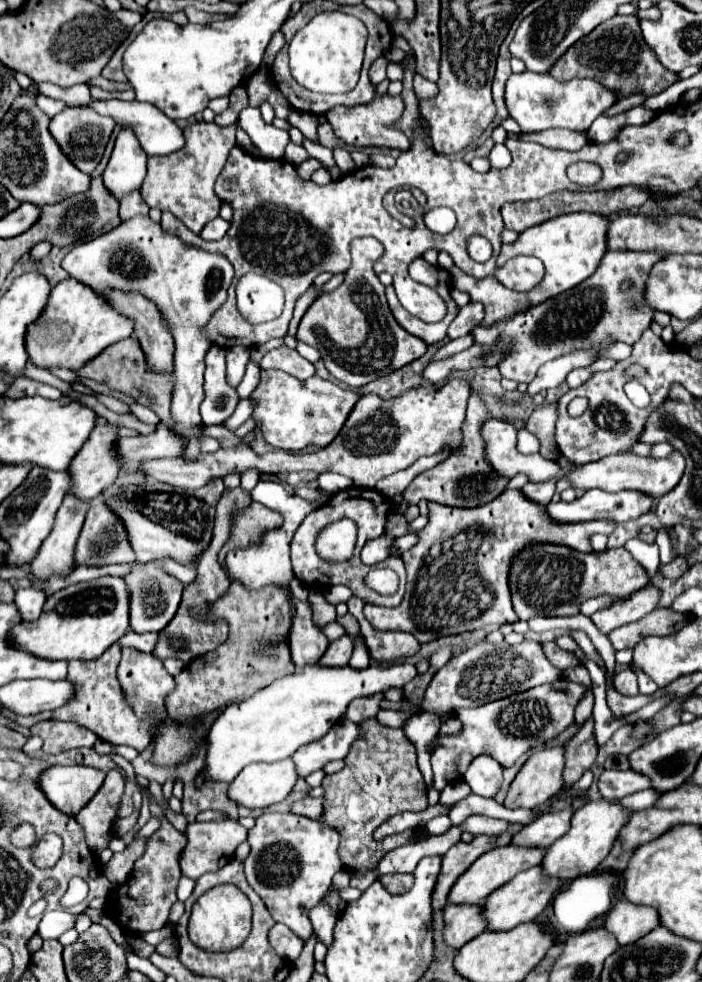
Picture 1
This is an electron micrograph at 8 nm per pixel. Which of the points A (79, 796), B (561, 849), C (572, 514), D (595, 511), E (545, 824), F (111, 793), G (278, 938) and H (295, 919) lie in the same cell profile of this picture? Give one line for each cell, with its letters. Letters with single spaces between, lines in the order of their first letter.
A
B
C D
E
F
G
H

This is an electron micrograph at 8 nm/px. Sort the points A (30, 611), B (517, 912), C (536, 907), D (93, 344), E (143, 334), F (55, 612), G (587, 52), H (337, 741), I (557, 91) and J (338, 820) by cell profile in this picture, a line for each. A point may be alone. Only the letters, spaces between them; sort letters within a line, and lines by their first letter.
A
B C
D
E
F
G
H
I
J

